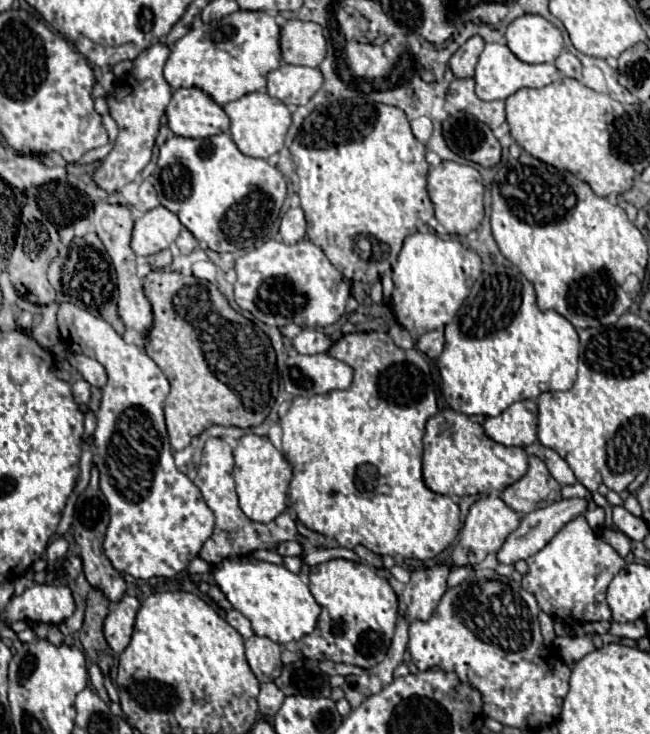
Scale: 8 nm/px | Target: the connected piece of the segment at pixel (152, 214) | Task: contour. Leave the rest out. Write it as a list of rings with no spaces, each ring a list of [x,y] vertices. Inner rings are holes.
[[[159,205],[159,207],[143,213],[135,221],[131,247],[141,257],[159,253],[159,251],[167,249],[179,237],[181,229],[183,229],[183,225],[181,225],[179,217],[175,213],[171,213],[169,209],[165,209],[163,205]]]

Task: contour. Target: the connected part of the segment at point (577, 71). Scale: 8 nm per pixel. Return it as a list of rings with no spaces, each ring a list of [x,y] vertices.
[[[563,51],[563,53],[557,57],[555,67],[557,67],[563,75],[567,75],[567,77],[571,77],[571,79],[581,79],[581,69],[583,69],[583,65],[581,65],[581,61],[579,61],[573,53],[569,53],[569,51]]]

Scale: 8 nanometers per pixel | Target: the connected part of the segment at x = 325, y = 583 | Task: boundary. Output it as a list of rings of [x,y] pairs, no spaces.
[[[331,559],[311,567],[309,581],[309,589],[321,605],[321,615],[315,631],[297,641],[299,651],[307,659],[329,659],[333,663],[349,663],[363,669],[381,663],[391,645],[399,609],[397,595],[389,581],[379,577],[369,565],[347,559]]]

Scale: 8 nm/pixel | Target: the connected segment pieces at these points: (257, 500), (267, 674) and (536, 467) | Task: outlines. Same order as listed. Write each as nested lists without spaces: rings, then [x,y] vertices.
[[[249,433],[243,435],[233,449],[235,455],[235,485],[237,485],[237,495],[239,495],[239,507],[241,511],[251,519],[259,523],[269,523],[277,515],[281,515],[287,509],[287,487],[291,481],[291,463],[287,457],[275,449],[275,445],[261,435]]]
[[[253,635],[245,641],[247,649],[247,661],[251,671],[257,675],[259,683],[275,681],[281,675],[283,663],[281,663],[281,647],[273,643],[267,637]]]
[[[529,457],[527,473],[513,485],[509,485],[501,499],[519,515],[527,515],[535,509],[547,507],[561,499],[561,485],[551,477],[545,463],[539,457]]]

